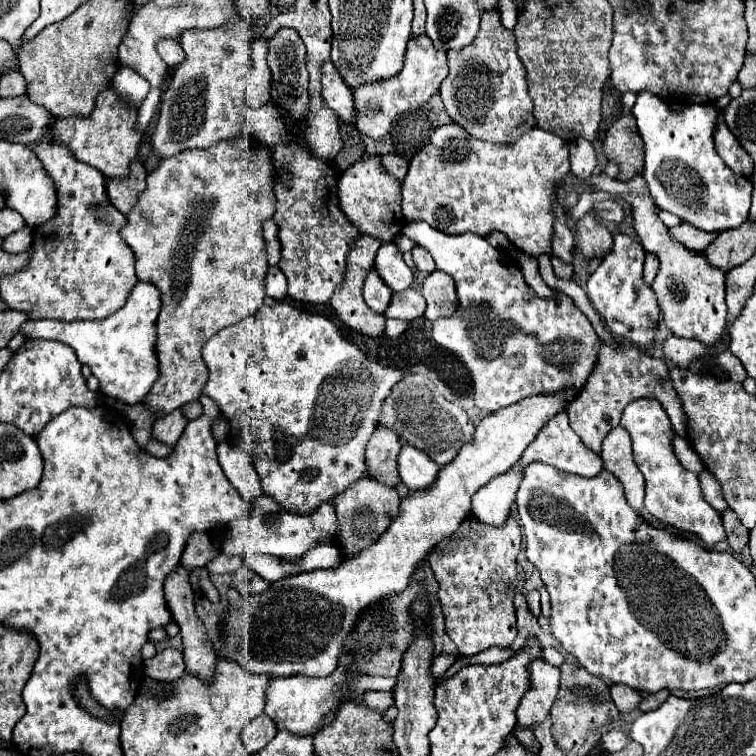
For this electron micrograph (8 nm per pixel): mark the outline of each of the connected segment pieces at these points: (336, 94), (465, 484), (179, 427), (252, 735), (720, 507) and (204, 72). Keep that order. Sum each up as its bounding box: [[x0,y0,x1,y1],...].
[[322,62,356,126],[222,388,580,676],[152,410,188,446],[242,714,278,754],[698,470,728,512],[152,16,252,158]]

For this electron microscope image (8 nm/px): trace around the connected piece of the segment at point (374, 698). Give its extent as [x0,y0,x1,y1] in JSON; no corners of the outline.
[362,692,394,712]

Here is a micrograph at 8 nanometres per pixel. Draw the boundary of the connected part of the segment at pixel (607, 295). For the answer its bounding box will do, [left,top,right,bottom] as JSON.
[586,234,660,348]

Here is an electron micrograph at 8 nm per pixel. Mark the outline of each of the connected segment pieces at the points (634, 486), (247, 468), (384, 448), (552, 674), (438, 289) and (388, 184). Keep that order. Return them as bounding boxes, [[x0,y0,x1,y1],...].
[[602,426,644,510],[218,442,263,498],[366,426,400,488],[516,660,560,728],[422,270,458,320],[338,156,406,242]]

